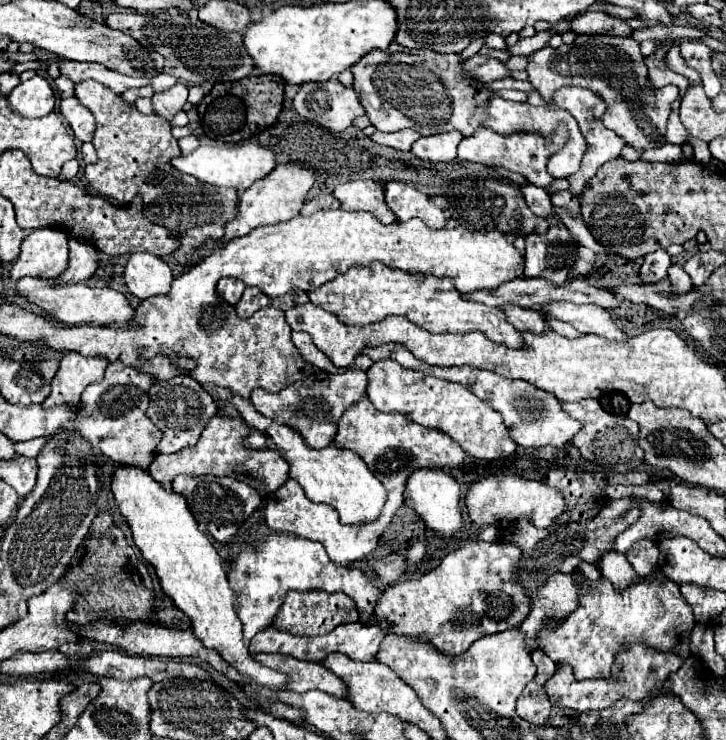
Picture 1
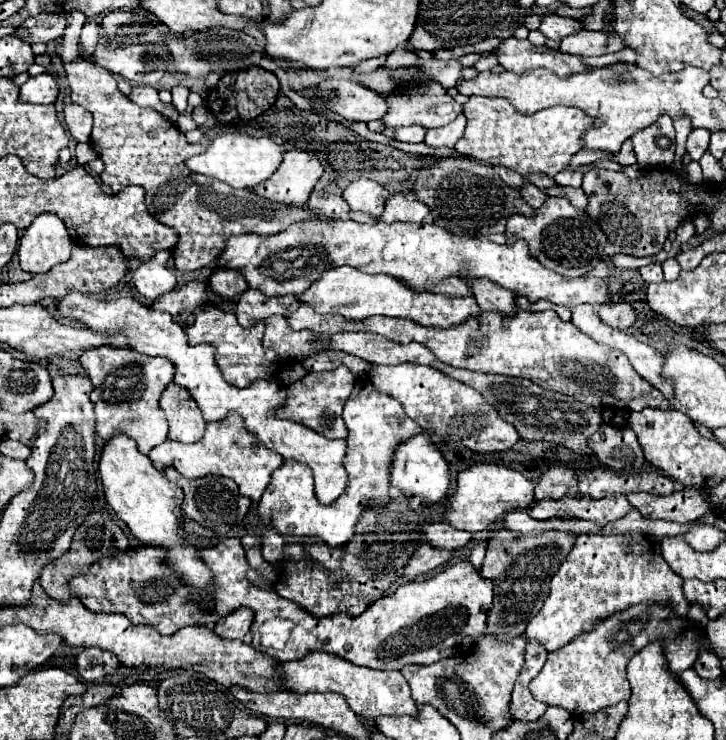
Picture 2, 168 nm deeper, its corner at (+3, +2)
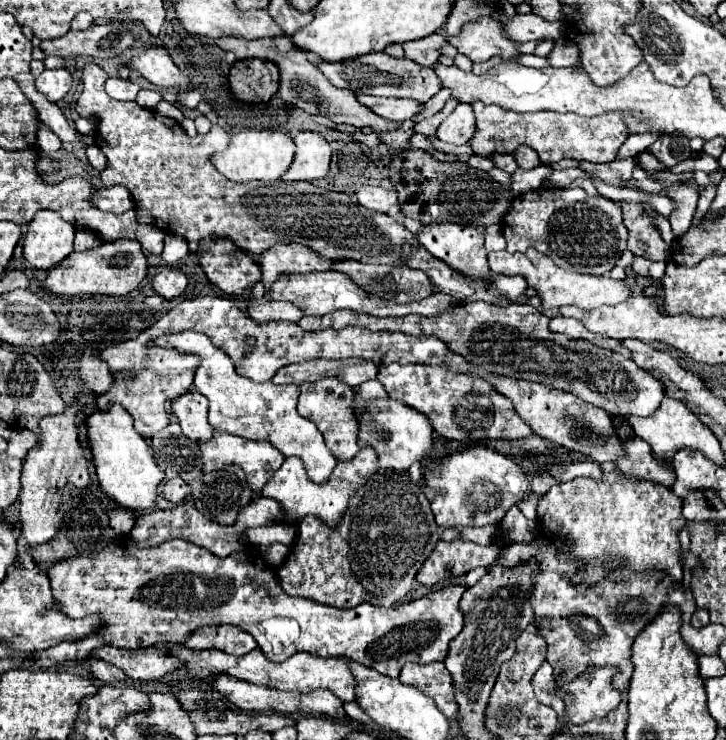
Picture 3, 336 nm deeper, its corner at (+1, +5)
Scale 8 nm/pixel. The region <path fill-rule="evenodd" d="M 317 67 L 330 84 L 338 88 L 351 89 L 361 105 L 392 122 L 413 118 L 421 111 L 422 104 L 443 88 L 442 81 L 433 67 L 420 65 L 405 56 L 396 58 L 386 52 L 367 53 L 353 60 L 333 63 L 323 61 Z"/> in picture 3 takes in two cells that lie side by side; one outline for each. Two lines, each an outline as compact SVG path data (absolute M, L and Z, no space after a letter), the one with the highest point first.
M386 52L367 53L353 60L333 63L323 61L317 67L330 84L351 89L355 94L414 99L424 104L443 88L442 81L433 67L420 65L405 56L396 58Z
M355 94L356 100L374 112L392 122L402 122L416 116L421 111L422 104L414 99L378 97L373 95Z

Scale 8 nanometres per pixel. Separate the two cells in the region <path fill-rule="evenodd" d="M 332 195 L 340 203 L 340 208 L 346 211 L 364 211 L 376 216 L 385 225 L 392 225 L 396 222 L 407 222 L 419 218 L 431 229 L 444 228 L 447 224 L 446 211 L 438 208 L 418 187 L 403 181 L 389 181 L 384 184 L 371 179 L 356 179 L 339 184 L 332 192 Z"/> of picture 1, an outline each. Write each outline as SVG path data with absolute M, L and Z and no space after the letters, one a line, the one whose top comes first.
M356 179L339 184L332 195L346 211L364 211L385 225L398 222L385 200L384 185L376 180Z
M389 181L383 184L387 207L395 213L398 222L419 218L431 229L444 228L447 224L446 211L438 208L418 187L403 181Z

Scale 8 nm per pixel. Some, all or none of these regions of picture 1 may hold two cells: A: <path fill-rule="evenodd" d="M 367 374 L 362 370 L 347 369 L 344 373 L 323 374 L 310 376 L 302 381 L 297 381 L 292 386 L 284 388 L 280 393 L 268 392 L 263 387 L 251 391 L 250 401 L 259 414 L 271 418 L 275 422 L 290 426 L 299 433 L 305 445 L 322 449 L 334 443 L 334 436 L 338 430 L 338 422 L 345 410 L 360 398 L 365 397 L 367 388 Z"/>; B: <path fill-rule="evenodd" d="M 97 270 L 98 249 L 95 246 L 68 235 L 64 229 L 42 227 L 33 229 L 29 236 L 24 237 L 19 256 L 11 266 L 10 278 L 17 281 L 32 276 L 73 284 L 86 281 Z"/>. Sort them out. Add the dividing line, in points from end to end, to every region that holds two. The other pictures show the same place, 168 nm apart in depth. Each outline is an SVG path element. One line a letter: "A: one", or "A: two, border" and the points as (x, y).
A: one
B: two, border (68, 235), (68, 262), (66, 268), (57, 279)

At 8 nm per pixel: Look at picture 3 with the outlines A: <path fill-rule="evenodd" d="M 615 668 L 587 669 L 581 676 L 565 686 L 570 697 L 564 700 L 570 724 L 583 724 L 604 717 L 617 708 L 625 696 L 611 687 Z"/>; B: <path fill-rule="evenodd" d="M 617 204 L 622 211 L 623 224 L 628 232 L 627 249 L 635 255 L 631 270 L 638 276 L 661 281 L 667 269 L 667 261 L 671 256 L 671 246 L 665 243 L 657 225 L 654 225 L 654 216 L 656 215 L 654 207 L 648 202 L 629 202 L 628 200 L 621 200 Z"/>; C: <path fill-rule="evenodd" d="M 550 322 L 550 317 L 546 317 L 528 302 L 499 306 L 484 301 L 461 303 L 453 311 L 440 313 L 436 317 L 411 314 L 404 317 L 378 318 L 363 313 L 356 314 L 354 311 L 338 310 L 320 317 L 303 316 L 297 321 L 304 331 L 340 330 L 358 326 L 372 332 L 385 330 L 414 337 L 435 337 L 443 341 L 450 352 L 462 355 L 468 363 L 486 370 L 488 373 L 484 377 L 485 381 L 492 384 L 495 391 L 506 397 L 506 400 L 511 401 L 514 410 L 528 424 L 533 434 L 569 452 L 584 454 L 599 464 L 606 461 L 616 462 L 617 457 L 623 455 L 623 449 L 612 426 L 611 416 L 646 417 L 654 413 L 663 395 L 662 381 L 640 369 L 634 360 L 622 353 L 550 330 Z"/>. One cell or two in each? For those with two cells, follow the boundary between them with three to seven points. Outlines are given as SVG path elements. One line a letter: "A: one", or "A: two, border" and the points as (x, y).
A: one
B: two, border (635, 256), (643, 256), (651, 260), (664, 260), (666, 262)
C: two, border (488, 372), (540, 382), (554, 388), (572, 392), (583, 400), (603, 408), (611, 415)

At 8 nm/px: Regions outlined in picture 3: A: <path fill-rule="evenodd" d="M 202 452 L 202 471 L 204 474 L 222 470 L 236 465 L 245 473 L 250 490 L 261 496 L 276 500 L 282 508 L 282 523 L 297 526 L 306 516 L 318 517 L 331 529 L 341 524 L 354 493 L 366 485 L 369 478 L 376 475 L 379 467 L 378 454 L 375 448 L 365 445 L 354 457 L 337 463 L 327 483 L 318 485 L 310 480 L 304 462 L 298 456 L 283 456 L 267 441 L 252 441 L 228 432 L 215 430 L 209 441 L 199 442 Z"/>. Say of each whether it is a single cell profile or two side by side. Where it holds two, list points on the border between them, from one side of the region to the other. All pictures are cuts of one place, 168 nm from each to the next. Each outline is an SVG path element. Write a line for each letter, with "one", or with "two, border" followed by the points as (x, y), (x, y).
A: two, border (285, 457), (263, 485), (260, 493)

